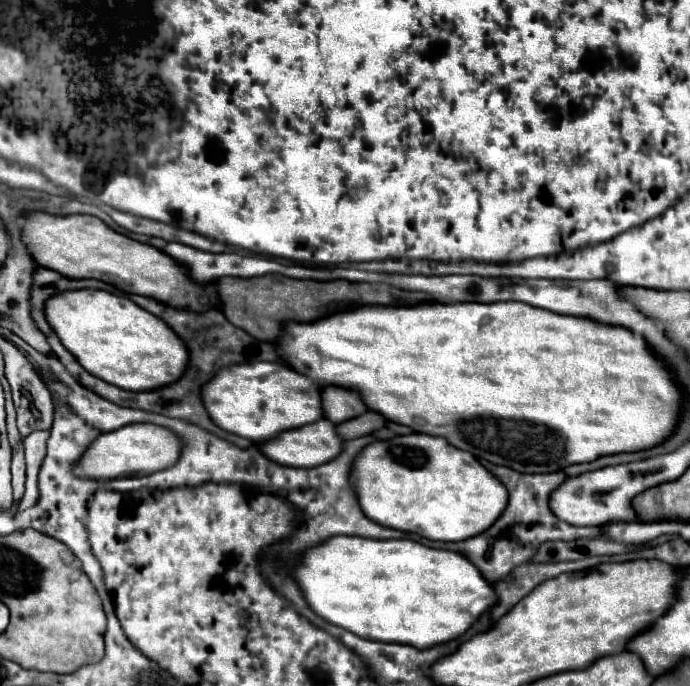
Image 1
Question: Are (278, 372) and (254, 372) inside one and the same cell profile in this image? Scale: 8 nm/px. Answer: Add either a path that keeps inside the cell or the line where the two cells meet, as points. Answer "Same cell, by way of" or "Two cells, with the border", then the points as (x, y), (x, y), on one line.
Same cell, by way of (272, 367)

